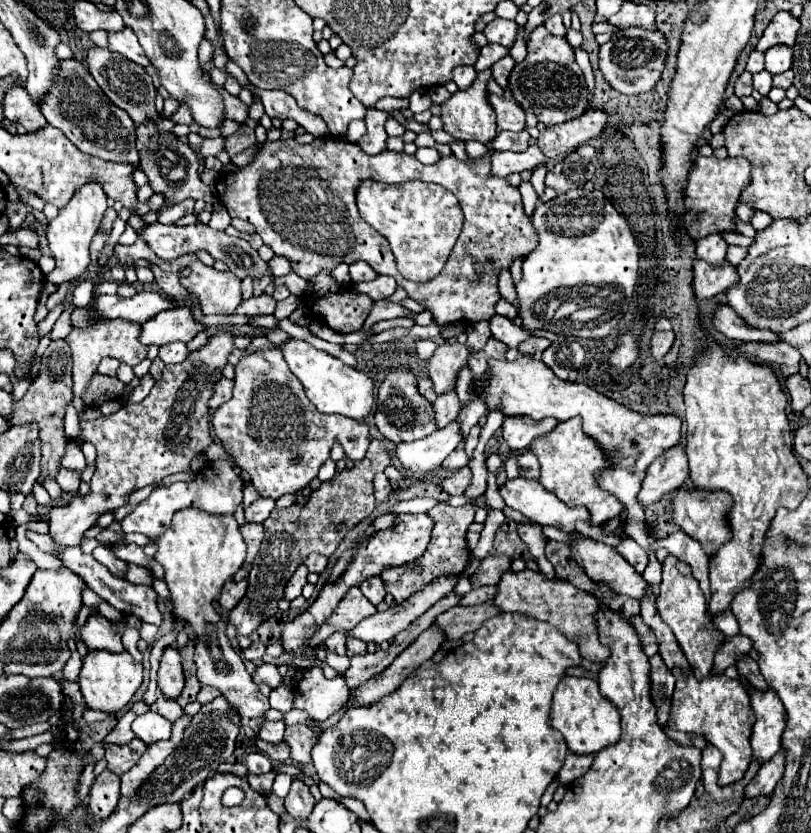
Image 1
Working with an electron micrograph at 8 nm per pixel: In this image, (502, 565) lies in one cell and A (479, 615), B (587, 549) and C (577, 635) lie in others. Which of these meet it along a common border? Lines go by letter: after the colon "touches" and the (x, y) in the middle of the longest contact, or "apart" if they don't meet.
A: apart
B: apart
C: touches (502, 575)

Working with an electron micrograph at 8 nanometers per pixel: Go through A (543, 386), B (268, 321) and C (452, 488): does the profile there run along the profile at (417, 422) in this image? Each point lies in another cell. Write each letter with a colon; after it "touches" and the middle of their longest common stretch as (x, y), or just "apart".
A: apart
B: apart
C: apart

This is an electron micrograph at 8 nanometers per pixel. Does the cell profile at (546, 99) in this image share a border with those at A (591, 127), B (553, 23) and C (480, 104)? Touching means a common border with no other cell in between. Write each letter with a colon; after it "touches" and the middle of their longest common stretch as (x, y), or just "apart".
A: touches (570, 119)
B: touches (552, 33)
C: apart

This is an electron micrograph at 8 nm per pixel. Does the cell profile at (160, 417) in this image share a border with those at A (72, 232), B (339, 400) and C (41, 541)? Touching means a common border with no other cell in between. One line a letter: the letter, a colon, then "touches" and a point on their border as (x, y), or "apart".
A: apart
B: apart
C: touches (52, 540)

